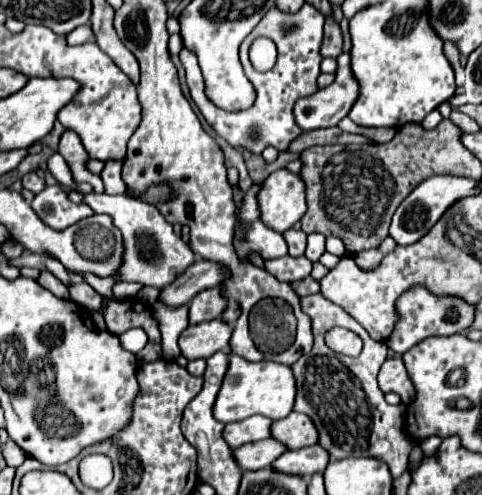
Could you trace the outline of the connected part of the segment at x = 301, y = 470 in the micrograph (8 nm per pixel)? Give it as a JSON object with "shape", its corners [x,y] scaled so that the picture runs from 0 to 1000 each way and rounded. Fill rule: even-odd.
{"shape":[[[645,899],[612,911],[591,911],[583,927],[571,927],[562,947],[595,960],[620,960],[620,964],[645,964],[649,956],[662,956],[678,943],[683,919],[670,903]]]}

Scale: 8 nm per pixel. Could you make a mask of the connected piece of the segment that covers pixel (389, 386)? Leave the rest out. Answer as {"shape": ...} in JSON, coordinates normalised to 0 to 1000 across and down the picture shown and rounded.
{"shape":[[[803,725],[790,737],[786,782],[795,794],[824,794],[840,818],[849,818],[861,802],[857,774],[853,774],[832,725]]]}

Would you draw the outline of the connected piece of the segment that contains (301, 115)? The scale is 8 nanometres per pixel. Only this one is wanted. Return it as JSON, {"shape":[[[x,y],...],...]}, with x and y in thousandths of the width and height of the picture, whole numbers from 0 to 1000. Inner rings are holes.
{"shape":[[[707,107],[699,115],[695,164],[670,184],[629,196],[612,208],[612,248],[629,265],[695,257],[724,228],[724,216],[741,200],[741,184],[745,176],[724,135],[724,107]]]}

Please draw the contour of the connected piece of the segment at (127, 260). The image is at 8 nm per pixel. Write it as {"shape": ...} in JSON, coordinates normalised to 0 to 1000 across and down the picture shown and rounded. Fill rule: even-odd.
{"shape":[[[180,390],[172,394],[172,410],[185,414],[197,430],[222,430],[234,442],[234,455],[251,467],[255,483],[259,483],[259,515],[255,515],[255,531],[251,531],[251,547],[243,547],[243,556],[230,560],[201,560],[201,556],[176,556],[164,560],[156,552],[147,552],[147,560],[156,568],[176,568],[185,572],[193,584],[201,584],[201,592],[210,592],[220,614],[224,606],[241,604],[232,580],[247,568],[276,568],[276,572],[297,572],[297,576],[313,576],[326,584],[346,580],[351,572],[359,572],[371,556],[380,556],[392,535],[405,531],[405,515],[396,511],[392,495],[367,479],[359,471],[359,459],[342,446],[342,438],[326,426],[326,418],[284,406],[276,398],[263,394],[218,394],[218,390]]]}

